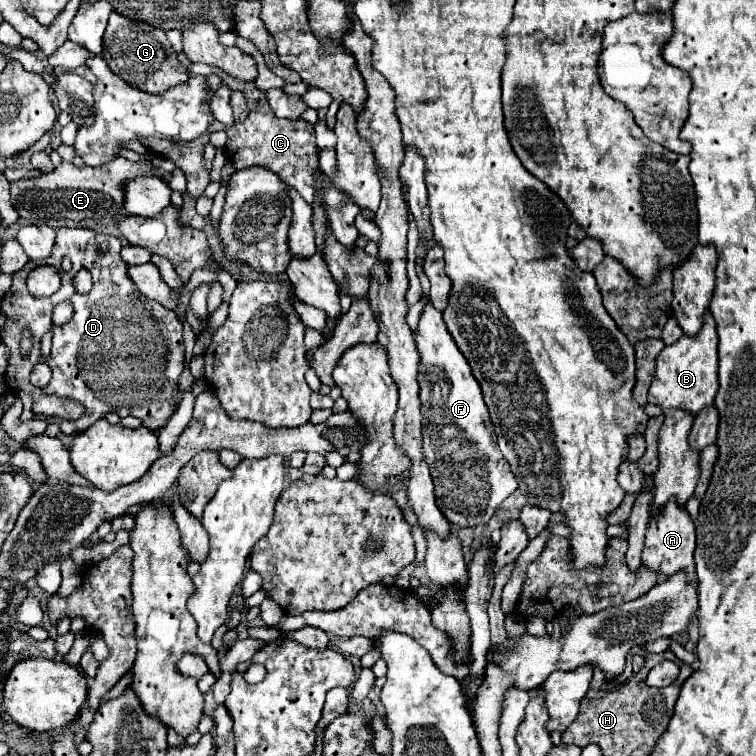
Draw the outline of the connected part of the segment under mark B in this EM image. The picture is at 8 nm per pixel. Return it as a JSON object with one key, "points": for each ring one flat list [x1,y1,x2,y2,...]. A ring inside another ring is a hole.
{"points":[[711,313,705,315,703,329,697,337,683,335,677,343,665,347,657,355,657,371,649,389,649,403,661,409,683,409,697,415,703,407,709,407,717,393,717,331]]}

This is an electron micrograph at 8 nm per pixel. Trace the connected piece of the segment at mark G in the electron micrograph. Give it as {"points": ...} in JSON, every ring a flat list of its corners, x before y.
{"points":[[115,13,109,17,109,23,105,29,103,59,107,61,109,69,115,75,119,75,127,85,153,93,153,95,161,95,167,89,181,85,189,79,187,69,177,61,177,53,171,49,171,43,165,31,155,29,147,23,135,23]]}

